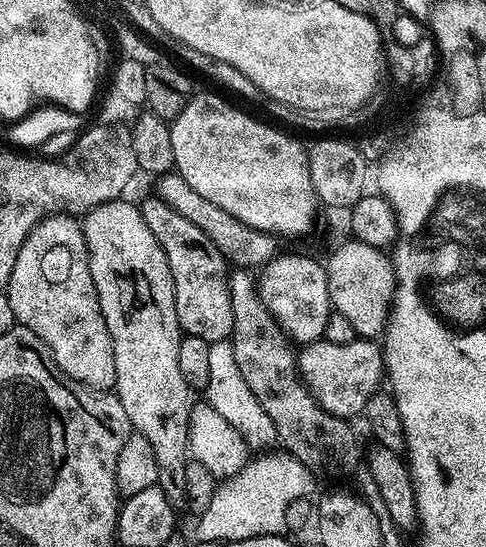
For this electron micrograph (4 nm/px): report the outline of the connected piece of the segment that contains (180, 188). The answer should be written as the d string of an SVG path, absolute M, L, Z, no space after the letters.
M170 172L164 175L160 182L159 196L161 199L171 204L175 212L179 212L179 216L187 216L187 220L191 220L195 228L203 228L211 244L219 248L226 263L237 268L254 268L253 266L264 268L273 258L278 257L278 239L274 235L263 232L259 228L251 228L251 224L243 224L243 220L231 216L231 212L223 212L223 208L219 208L219 204L211 204L207 196L199 196L199 192L195 192L195 188L191 188L191 184L187 184L187 180L183 180L181 174Z

